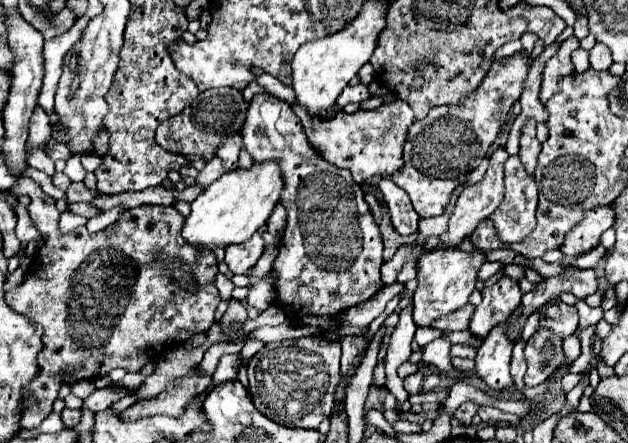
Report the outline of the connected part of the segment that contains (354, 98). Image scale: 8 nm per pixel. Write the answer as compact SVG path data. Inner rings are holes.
M364 83L354 85L354 87L348 85L348 87L342 91L342 95L336 99L336 105L338 105L338 107L344 107L344 105L348 105L348 103L360 103L360 101L364 101L364 99L368 99L368 85L364 85Z

